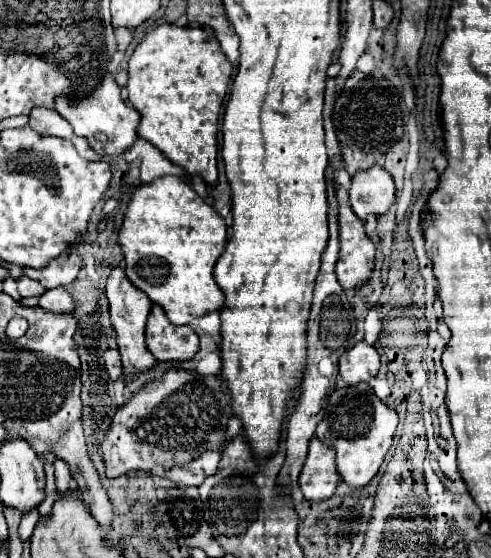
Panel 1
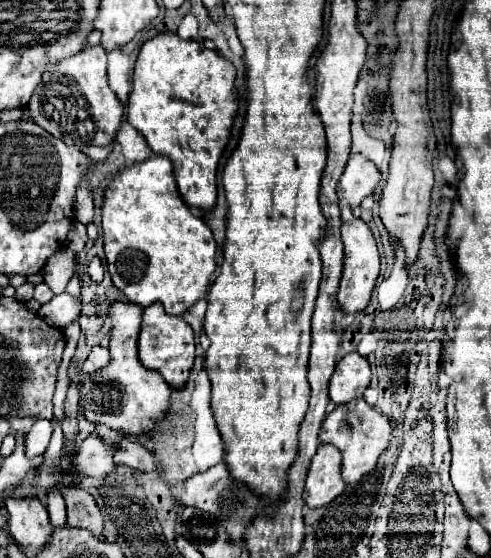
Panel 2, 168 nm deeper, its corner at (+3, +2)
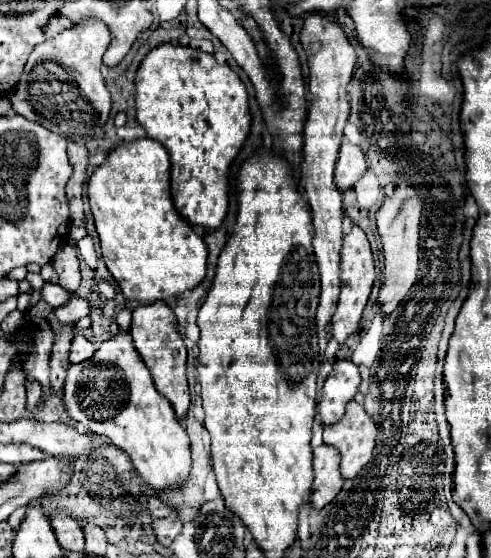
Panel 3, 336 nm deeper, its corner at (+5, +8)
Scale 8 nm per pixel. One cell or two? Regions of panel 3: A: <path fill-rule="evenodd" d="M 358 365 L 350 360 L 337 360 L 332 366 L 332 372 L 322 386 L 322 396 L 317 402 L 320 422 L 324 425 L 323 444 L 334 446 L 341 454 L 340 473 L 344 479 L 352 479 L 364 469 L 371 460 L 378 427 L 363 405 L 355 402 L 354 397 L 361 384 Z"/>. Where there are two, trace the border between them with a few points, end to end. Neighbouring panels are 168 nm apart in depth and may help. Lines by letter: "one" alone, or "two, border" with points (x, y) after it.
A: two, border (352, 398), (346, 404), (343, 415), (335, 423), (324, 427)

